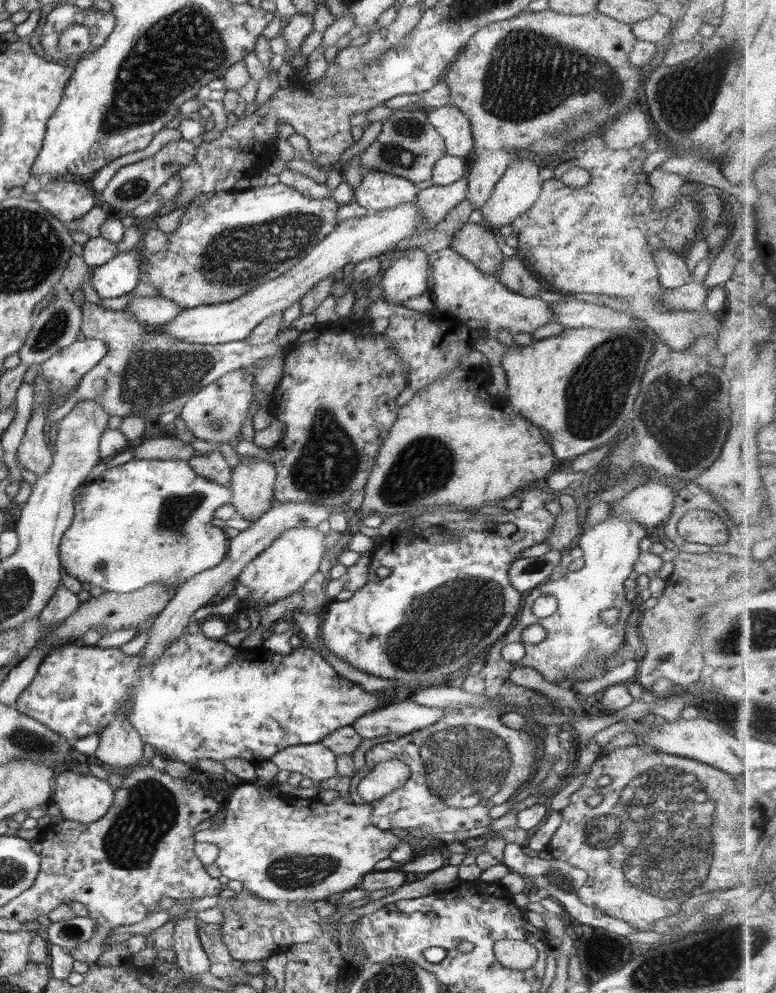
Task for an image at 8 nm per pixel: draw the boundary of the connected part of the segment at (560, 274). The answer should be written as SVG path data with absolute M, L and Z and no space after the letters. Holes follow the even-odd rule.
M605 128L600 129L600 131L596 131L596 133L592 133L589 138L586 138L582 142L577 142L573 144L571 148L566 148L568 153L572 156L568 158L568 160L564 160L561 164L558 164L556 168L553 168L554 176L552 179L542 181L540 196L534 202L534 205L528 209L528 211L522 213L522 216L514 219L512 221L513 228L513 236L518 239L518 247L515 249L517 251L516 255L520 257L520 259L526 264L526 266L545 284L548 288L554 288L554 290L558 290L564 294L598 294L605 295L608 297L623 298L624 301L628 302L629 308L627 312L634 316L634 318L638 318L638 320L642 320L648 328L654 330L656 334L658 334L658 338L664 342L664 344L668 344L670 348L674 351L684 351L688 346L692 346L692 342L694 340L698 340L698 338L702 338L704 334L706 336L710 336L712 334L712 338L716 338L718 340L718 330L722 328L723 319L721 314L710 313L704 310L698 311L689 311L689 310L672 310L668 311L668 309L664 309L662 305L658 305L661 302L663 296L663 286L658 281L658 269L656 269L656 261L654 261L654 252L658 250L658 248L666 248L666 250L670 250L670 252L676 252L676 254L685 255L689 248L691 247L694 239L699 235L697 230L701 228L701 225L708 224L712 218L709 215L706 215L701 205L699 204L699 200L695 195L684 195L681 193L676 193L676 203L672 205L672 207L668 207L666 211L664 211L664 215L660 215L660 211L656 213L656 205L654 205L654 189L652 189L652 185L650 185L650 179L648 179L649 174L642 169L642 164L644 164L644 160L646 160L646 150L644 150L644 146L638 145L633 148L626 148L625 150L613 150L607 146L605 142ZM573 166L581 166L590 172L590 182L581 188L570 188L562 182L562 175L567 170L570 170Z

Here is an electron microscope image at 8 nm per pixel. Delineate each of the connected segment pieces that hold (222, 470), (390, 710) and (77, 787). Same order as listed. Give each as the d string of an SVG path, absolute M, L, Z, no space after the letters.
M219 450L196 453L194 457L188 458L187 463L196 474L211 482L222 483L224 486L231 480L230 464Z
M402 698L386 708L370 712L352 724L356 733L364 738L378 738L384 735L406 736L414 730L432 726L444 718L445 709L427 707L410 698Z
M67 768L56 773L52 792L50 802L58 804L62 818L82 823L98 821L115 801L114 787L108 781Z

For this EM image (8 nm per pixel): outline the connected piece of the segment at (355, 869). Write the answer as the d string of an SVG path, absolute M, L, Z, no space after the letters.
M242 782L238 785L232 797L226 806L226 815L218 828L208 828L200 830L194 834L196 842L210 842L210 844L216 844L219 848L218 857L215 860L216 866L220 868L221 873L230 880L238 880L242 882L243 888L250 893L256 894L263 899L285 902L285 901L320 901L320 900L332 900L334 897L340 896L346 890L353 888L360 888L360 881L364 878L366 873L374 870L374 865L384 858L390 856L390 852L398 847L400 844L400 837L393 834L392 831L383 831L374 826L370 822L370 816L372 816L372 803L364 803L358 805L356 803L348 803L348 800L344 799L341 795L338 795L334 801L330 803L322 803L318 800L317 796L304 799L293 798L289 795L280 794L269 795L267 798L262 796L262 788L260 782Z

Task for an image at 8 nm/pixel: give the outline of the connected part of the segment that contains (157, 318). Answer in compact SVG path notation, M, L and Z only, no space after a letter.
M158 295L134 297L132 301L128 301L123 311L132 314L136 322L144 322L153 328L174 320L182 309L184 308L174 304L172 300Z

